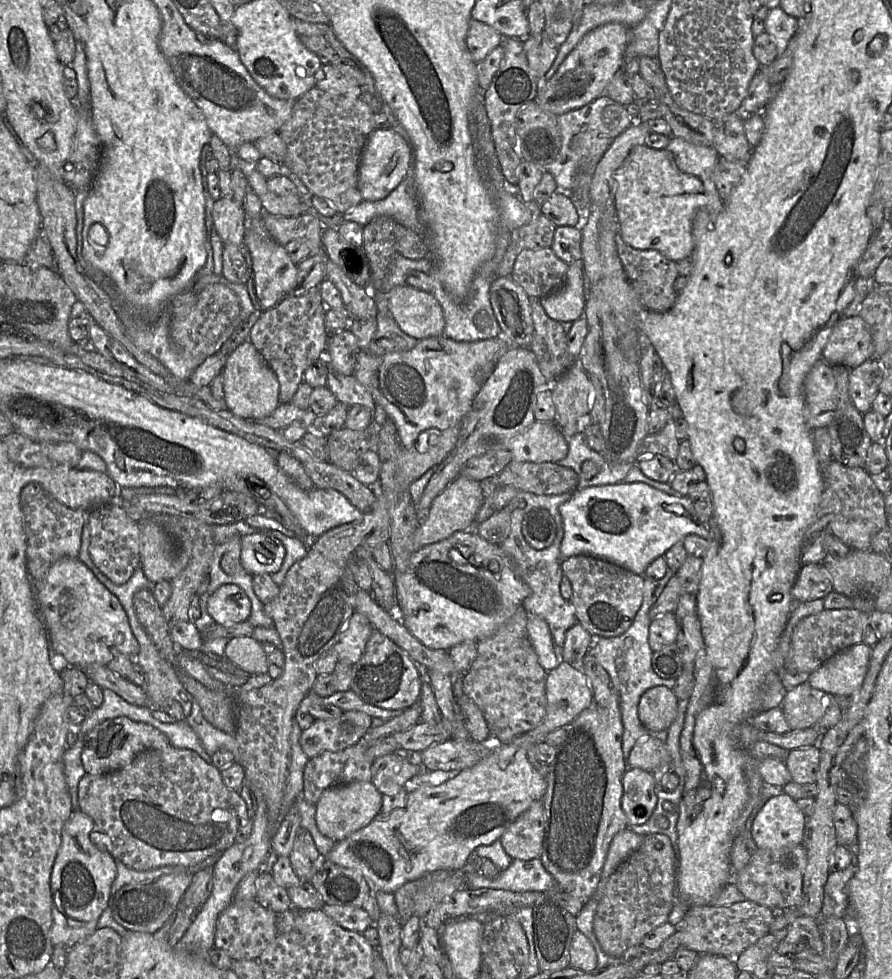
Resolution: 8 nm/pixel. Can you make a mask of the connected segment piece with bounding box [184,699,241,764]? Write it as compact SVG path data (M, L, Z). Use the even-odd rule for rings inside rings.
M194 699L189 716L184 720L197 734L205 751L212 756L218 750L228 750L234 756L234 762L239 763L241 755L234 734L227 734L212 726L204 718L200 705Z

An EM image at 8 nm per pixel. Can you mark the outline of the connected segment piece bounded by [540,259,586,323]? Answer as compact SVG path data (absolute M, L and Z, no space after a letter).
M581 259L569 264L563 286L540 298L540 303L547 315L560 323L574 322L584 316L586 298Z

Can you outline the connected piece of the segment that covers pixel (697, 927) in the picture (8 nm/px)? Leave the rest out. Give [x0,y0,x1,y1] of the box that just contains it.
[676,899,779,959]

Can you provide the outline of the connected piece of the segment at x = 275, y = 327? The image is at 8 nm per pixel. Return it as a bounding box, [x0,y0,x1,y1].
[248,287,330,403]

